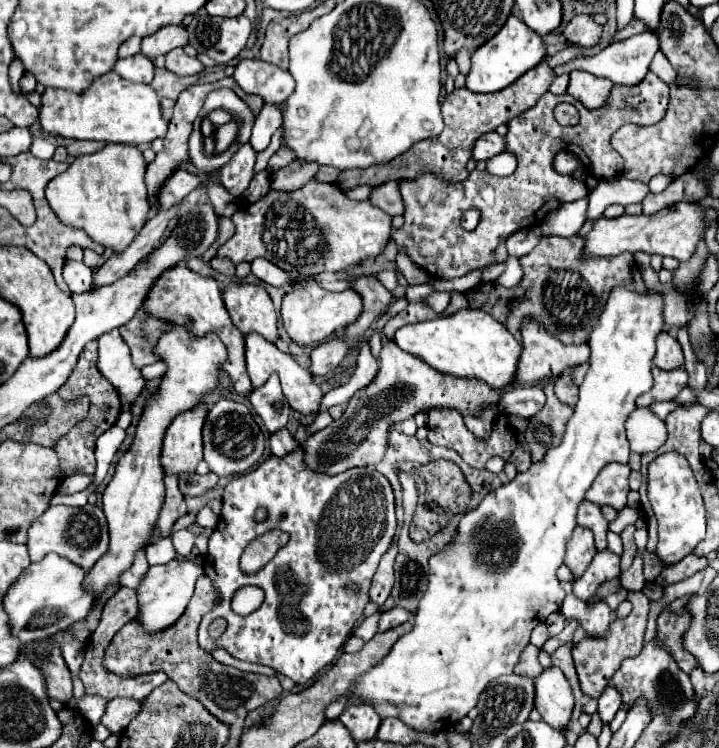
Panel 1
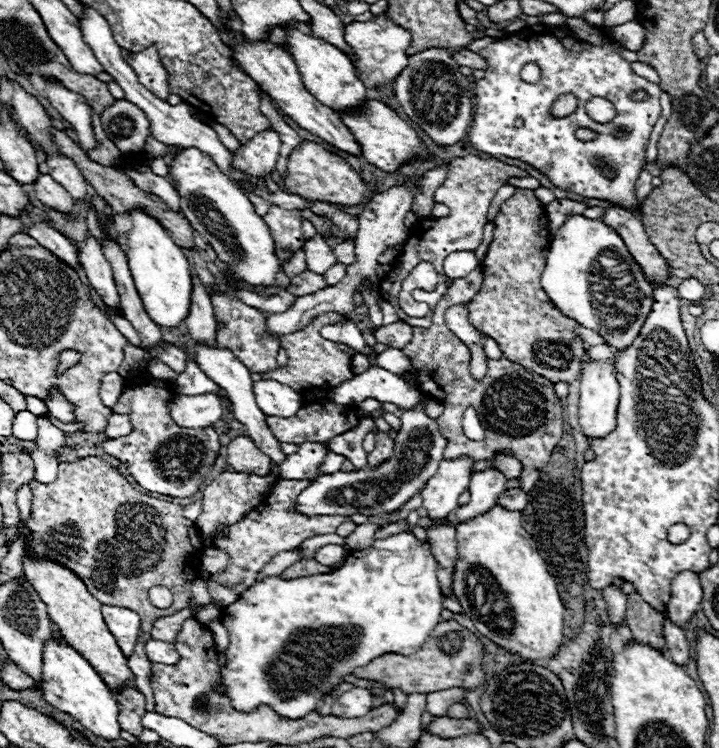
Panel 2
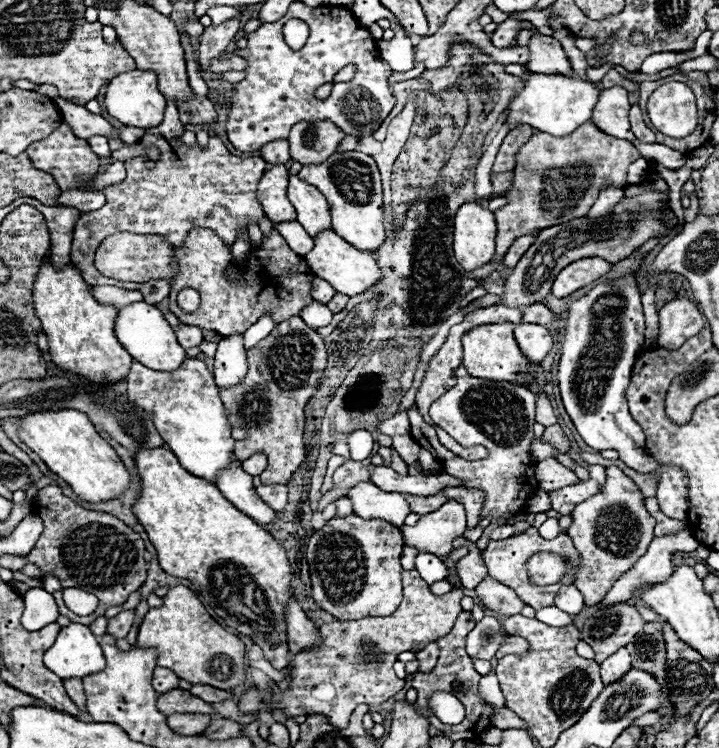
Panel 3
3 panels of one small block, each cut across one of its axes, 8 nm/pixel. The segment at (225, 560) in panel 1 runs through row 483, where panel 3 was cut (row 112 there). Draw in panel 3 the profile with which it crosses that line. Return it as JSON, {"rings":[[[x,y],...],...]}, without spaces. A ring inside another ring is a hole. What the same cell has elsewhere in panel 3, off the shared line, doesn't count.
{"rings":[[[292,2],[288,12],[280,20],[264,24],[256,32],[248,34],[248,46],[244,50],[240,50],[240,48],[234,50],[234,54],[244,56],[248,60],[246,78],[242,82],[234,84],[230,100],[228,100],[226,130],[228,130],[228,140],[234,144],[234,148],[238,148],[240,152],[260,150],[268,142],[288,138],[288,130],[296,122],[302,122],[302,120],[312,122],[312,120],[320,120],[320,118],[332,118],[332,122],[336,122],[336,126],[342,126],[342,130],[346,130],[346,134],[352,134],[356,138],[370,136],[382,124],[382,120],[388,116],[388,112],[394,106],[394,96],[392,96],[390,84],[388,84],[388,76],[392,74],[392,70],[388,64],[382,62],[378,48],[376,48],[376,40],[368,32],[358,32],[358,30],[360,30],[358,20],[354,20],[354,14],[344,6],[322,4],[318,8],[310,8],[302,2]],[[290,18],[300,18],[310,26],[310,38],[304,44],[304,48],[300,48],[300,50],[290,50],[282,38],[284,22],[288,22]],[[346,64],[356,64],[356,76],[350,82],[334,82],[334,76]],[[324,84],[332,84],[332,92],[326,100],[316,100],[314,92]]]}

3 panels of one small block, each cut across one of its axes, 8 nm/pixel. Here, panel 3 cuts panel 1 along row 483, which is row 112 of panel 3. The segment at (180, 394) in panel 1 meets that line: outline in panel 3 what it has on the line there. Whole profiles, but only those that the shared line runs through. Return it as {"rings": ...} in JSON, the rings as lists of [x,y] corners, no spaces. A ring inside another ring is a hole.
{"rings":[[[132,70],[124,72],[106,86],[106,100],[104,100],[106,110],[110,116],[120,120],[126,126],[136,126],[136,128],[154,128],[162,122],[162,114],[166,108],[166,98],[158,90],[158,78],[152,74],[152,70]]]}

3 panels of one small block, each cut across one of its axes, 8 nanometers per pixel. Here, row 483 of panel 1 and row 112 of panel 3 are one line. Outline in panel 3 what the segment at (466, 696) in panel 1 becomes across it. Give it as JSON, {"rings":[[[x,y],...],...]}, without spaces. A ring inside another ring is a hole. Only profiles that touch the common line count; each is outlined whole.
{"rings":[[[530,74],[524,82],[524,88],[514,96],[512,104],[508,106],[508,124],[512,128],[524,122],[552,136],[568,136],[592,118],[592,110],[598,98],[600,88],[594,82],[570,78],[564,74]]]}

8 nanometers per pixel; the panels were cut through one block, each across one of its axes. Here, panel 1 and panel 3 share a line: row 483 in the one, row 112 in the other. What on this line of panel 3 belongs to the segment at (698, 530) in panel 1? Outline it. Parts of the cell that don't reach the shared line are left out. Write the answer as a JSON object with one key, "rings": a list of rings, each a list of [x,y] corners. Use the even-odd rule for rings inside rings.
{"rings":[[[668,82],[656,88],[646,108],[654,128],[672,138],[692,134],[698,124],[696,98],[682,82]]]}

